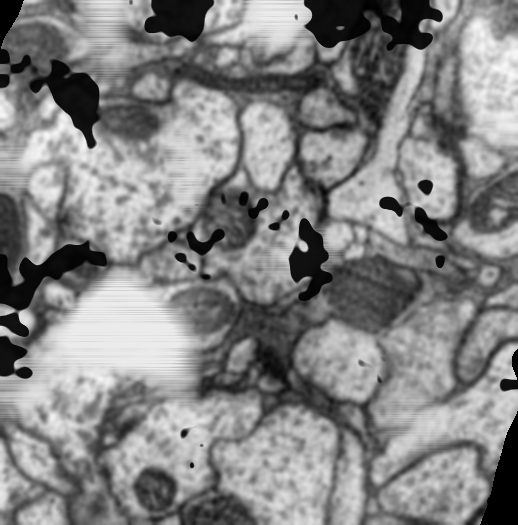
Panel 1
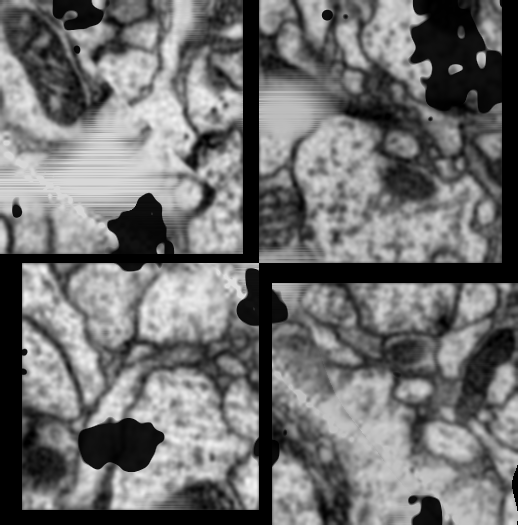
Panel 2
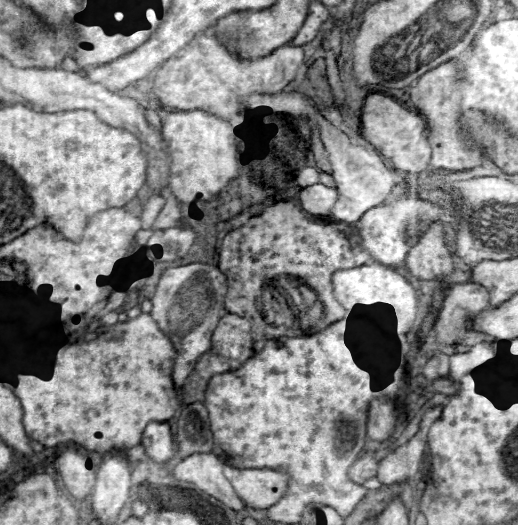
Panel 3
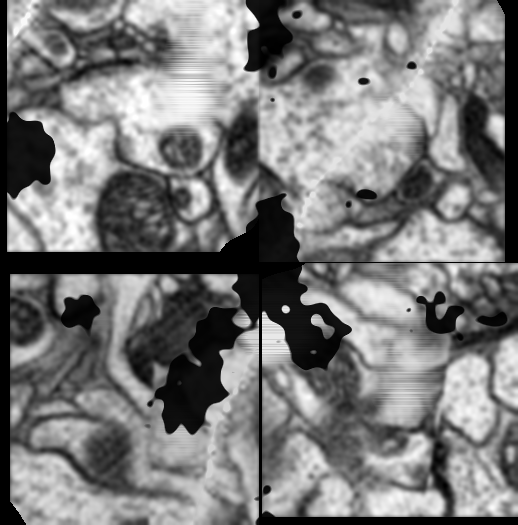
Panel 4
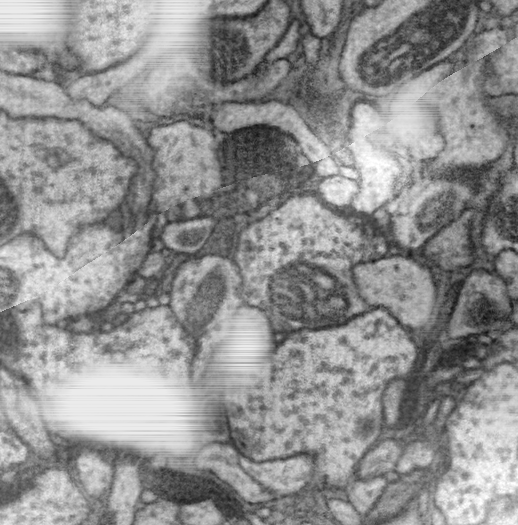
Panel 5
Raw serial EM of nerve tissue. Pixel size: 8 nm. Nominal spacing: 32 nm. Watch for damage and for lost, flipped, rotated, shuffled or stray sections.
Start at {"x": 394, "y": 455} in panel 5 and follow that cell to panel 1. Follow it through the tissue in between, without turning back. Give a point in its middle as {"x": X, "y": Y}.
{"x": 104, "y": 86}

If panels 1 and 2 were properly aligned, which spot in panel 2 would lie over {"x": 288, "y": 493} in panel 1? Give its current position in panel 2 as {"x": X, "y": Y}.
{"x": 160, "y": 452}

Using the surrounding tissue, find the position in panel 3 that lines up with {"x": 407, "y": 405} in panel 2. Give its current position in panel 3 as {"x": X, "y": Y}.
{"x": 141, "y": 434}

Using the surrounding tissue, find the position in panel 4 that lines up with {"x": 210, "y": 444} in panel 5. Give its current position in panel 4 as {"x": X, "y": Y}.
{"x": 439, "y": 169}

